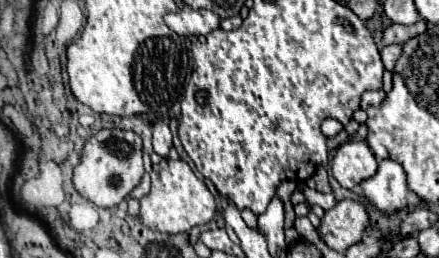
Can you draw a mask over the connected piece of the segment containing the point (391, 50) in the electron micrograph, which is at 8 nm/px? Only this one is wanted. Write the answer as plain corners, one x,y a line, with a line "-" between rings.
386,45
382,51
380,51
380,55
382,55
382,63
384,63
384,67
388,69
388,71
392,71
394,69
394,63
396,63
396,59
400,57
400,53
402,53
402,47
400,45

